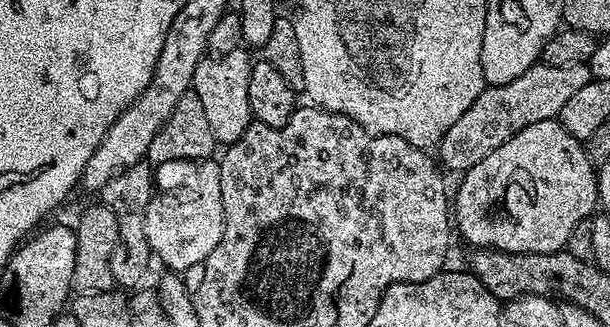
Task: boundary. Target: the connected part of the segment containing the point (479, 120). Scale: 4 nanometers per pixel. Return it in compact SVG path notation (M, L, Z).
M583 62L561 66L537 64L522 72L518 80L510 80L510 84L485 85L480 95L472 99L470 108L466 108L462 117L454 120L454 124L450 124L447 132L440 137L439 165L445 171L463 172L474 168L478 160L490 156L498 144L506 144L506 140L522 132L522 128L530 128L530 124L538 124L542 120L559 119L566 100L570 100L570 96L576 95L581 88L586 88L592 79L591 69Z

